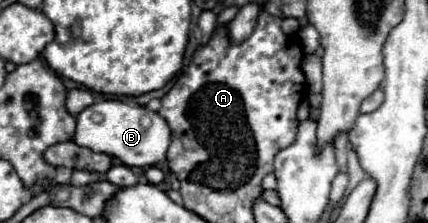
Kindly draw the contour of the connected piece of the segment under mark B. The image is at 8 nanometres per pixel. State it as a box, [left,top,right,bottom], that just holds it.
[73,100,171,166]

